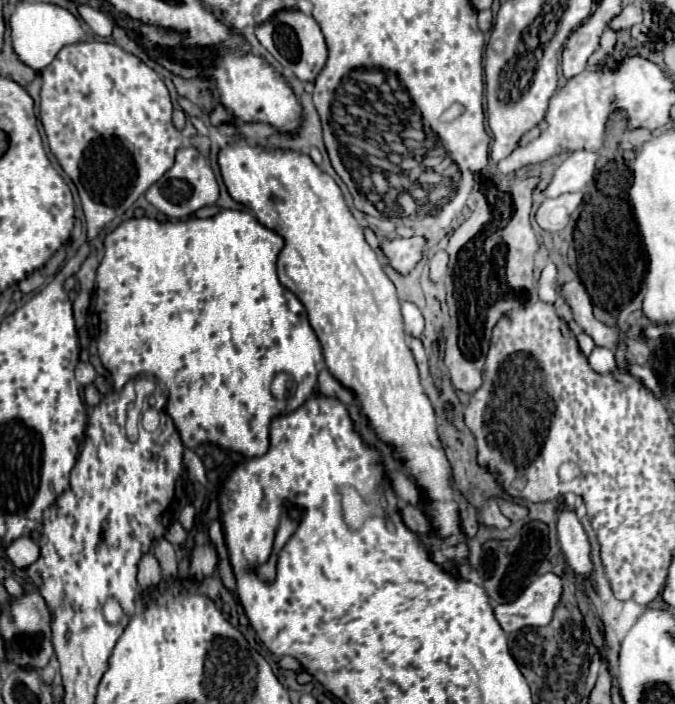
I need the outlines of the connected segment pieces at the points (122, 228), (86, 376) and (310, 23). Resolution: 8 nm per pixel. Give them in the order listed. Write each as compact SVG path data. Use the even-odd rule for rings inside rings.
M223 209L217 215L207 217L207 219L189 219L187 225L185 225L185 221L159 223L149 217L129 219L105 237L105 255L97 269L95 311L93 317L91 313L90 319L87 319L87 326L95 328L96 331L96 334L91 335L96 342L98 355L101 357L105 369L111 373L115 389L123 389L123 385L129 379L133 379L135 375L141 375L141 373L151 373L161 383L165 383L165 387L169 389L167 415L173 419L175 427L179 429L179 433L183 437L185 447L189 447L189 449L193 449L201 443L215 443L223 449L239 451L245 457L265 455L269 451L269 425L271 425L273 417L277 417L279 413L289 413L291 409L297 409L315 391L315 383L317 383L317 375L319 375L317 363L323 359L321 345L319 345L319 339L317 339L313 327L307 321L301 301L289 289L285 289L277 279L275 263L277 263L277 255L281 249L283 249L283 239L275 231L259 225L251 213L235 211L235 209ZM277 373L289 373L295 377L297 391L291 399L279 401L273 397L271 383Z
M79 363L77 369L75 369L75 379L77 379L81 385L93 383L95 375L97 375L97 373L95 373L95 369L93 369L91 363Z
M301 11L277 13L275 21L269 21L267 25L261 25L259 29L255 29L255 35L259 43L301 81L315 81L327 63L327 45L325 45L323 33L317 21L309 15L303 15Z

